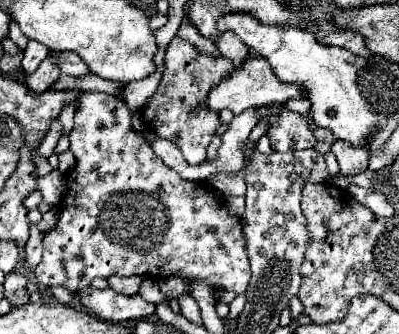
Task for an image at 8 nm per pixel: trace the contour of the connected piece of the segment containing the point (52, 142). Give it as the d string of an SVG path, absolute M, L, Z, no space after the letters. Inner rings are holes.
M51 118L51 126L49 126L49 130L47 130L47 134L43 136L41 146L39 146L43 156L53 154L57 142L59 142L59 138L61 138L61 134L63 134L63 126L61 126L59 118Z

